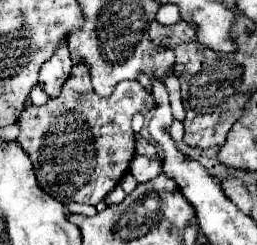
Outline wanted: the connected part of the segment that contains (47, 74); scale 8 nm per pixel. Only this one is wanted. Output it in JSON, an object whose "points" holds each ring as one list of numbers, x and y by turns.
{"points":[[62,43,60,49,54,53,54,57,46,61,40,69,40,83,38,83,40,89,48,97,58,97,64,81,70,77,70,69,72,69,72,59,68,53,68,45]]}

